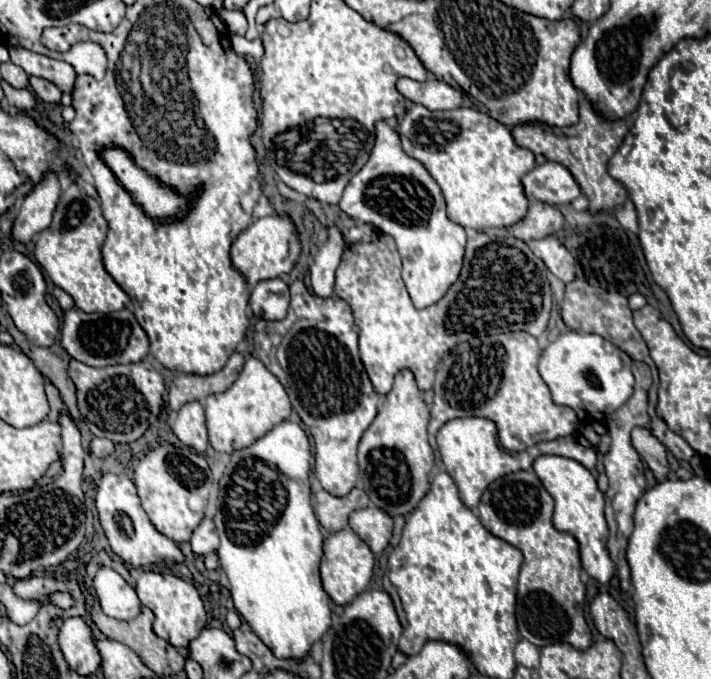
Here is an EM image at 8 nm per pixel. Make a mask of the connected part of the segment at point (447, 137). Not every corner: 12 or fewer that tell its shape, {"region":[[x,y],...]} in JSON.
{"region":[[414,104],[404,152],[440,186],[452,222],[480,230],[526,216],[536,166],[476,108]]}

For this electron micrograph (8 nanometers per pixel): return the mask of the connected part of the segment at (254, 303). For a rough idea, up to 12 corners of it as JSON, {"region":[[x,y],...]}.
{"region":[[280,278],[252,288],[256,318],[284,320],[288,286]]}

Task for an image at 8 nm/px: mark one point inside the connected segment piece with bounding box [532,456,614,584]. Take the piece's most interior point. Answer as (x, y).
(578, 504)

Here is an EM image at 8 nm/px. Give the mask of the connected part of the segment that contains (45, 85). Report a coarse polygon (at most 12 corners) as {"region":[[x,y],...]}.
{"region":[[32,76],[30,86],[42,100],[60,102],[50,80]]}

